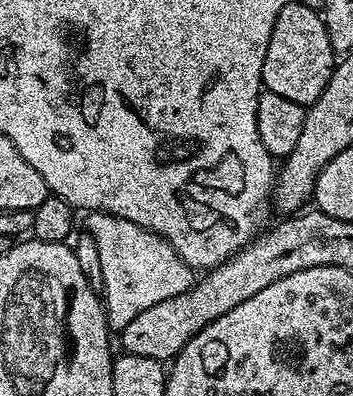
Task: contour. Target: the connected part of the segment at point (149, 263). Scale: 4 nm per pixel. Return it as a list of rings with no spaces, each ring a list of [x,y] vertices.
[[[99,210],[87,213],[85,218],[85,233],[96,240],[96,248],[100,252],[100,294],[104,299],[106,321],[111,331],[122,331],[128,320],[132,320],[132,316],[140,316],[144,308],[152,308],[152,304],[160,300],[180,296],[194,286],[195,271],[182,261],[168,240],[148,228],[140,228],[140,224],[132,224],[132,220],[124,220]]]

